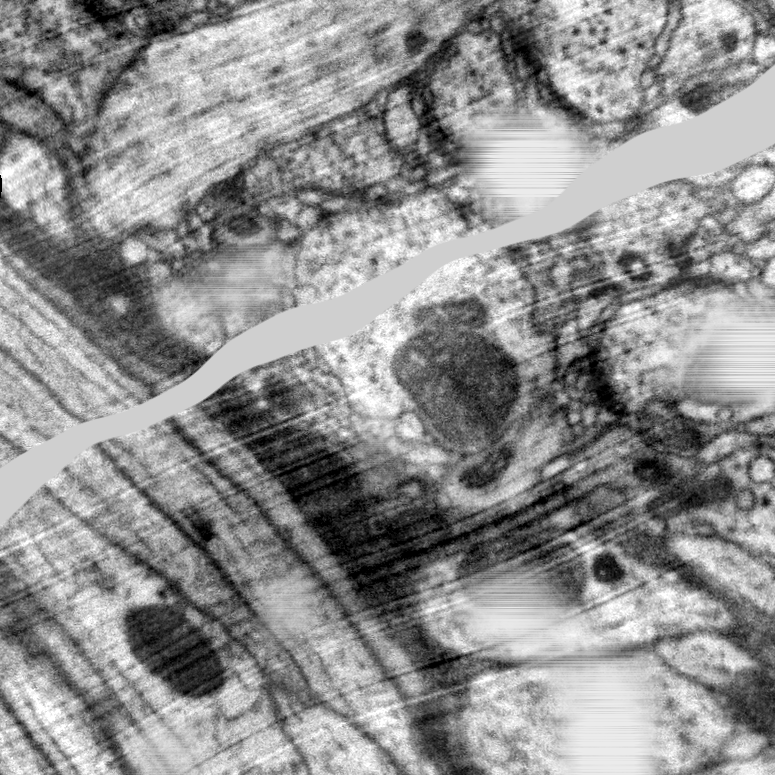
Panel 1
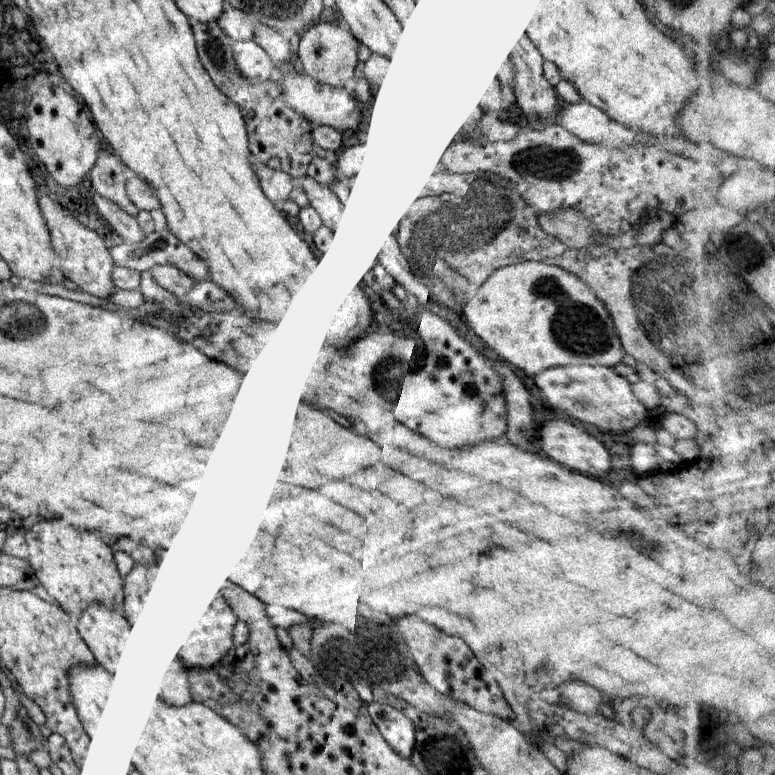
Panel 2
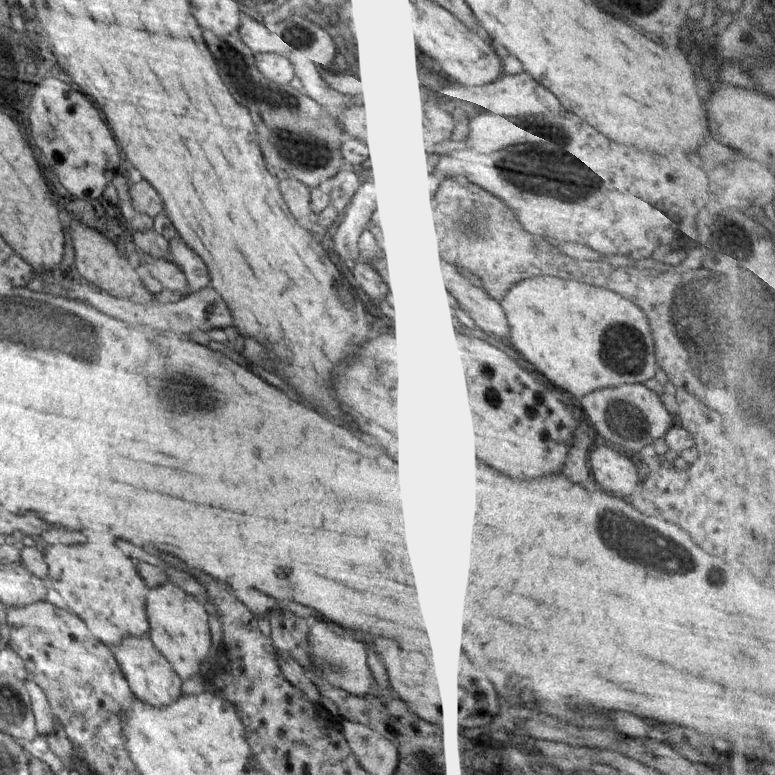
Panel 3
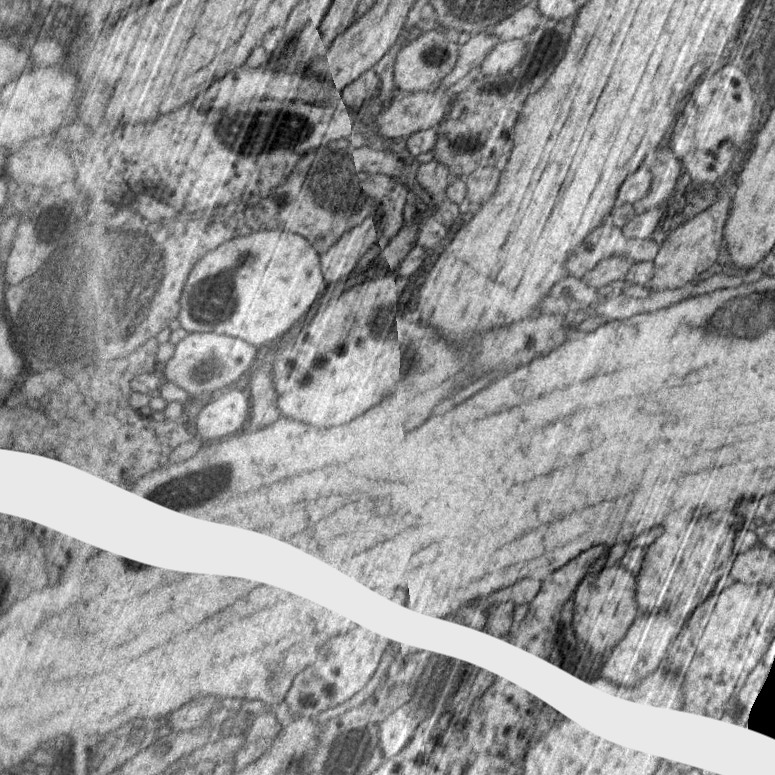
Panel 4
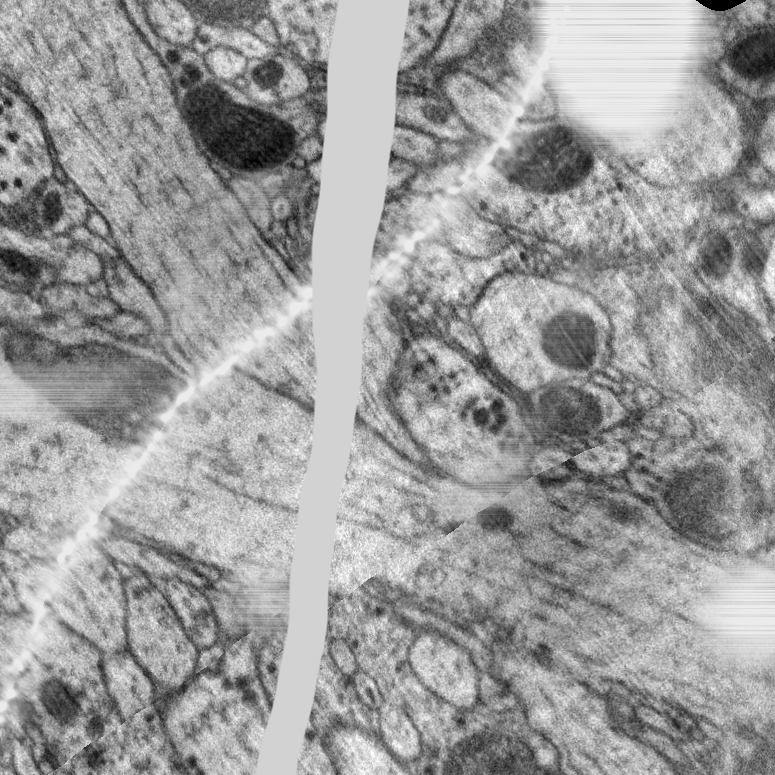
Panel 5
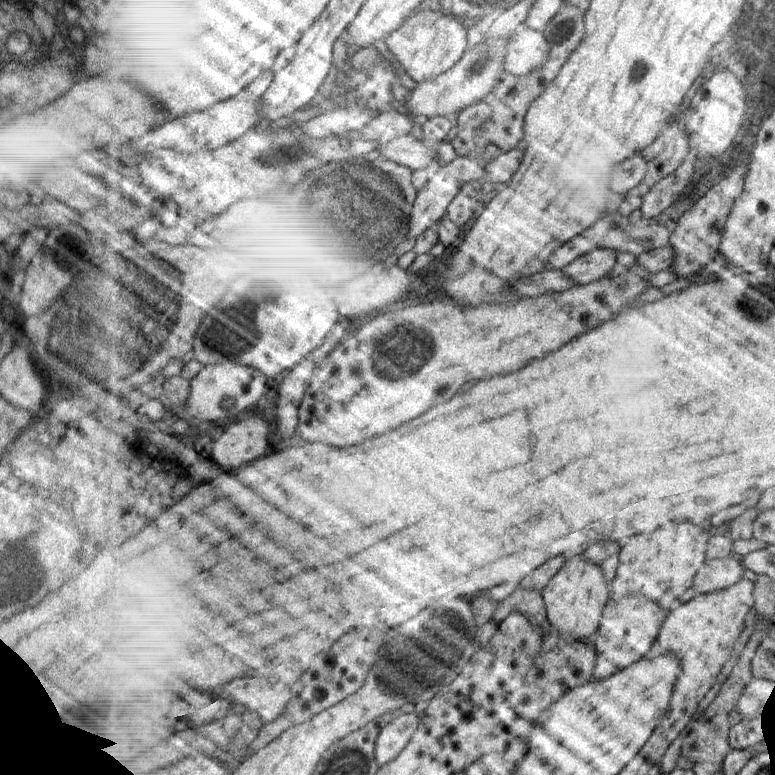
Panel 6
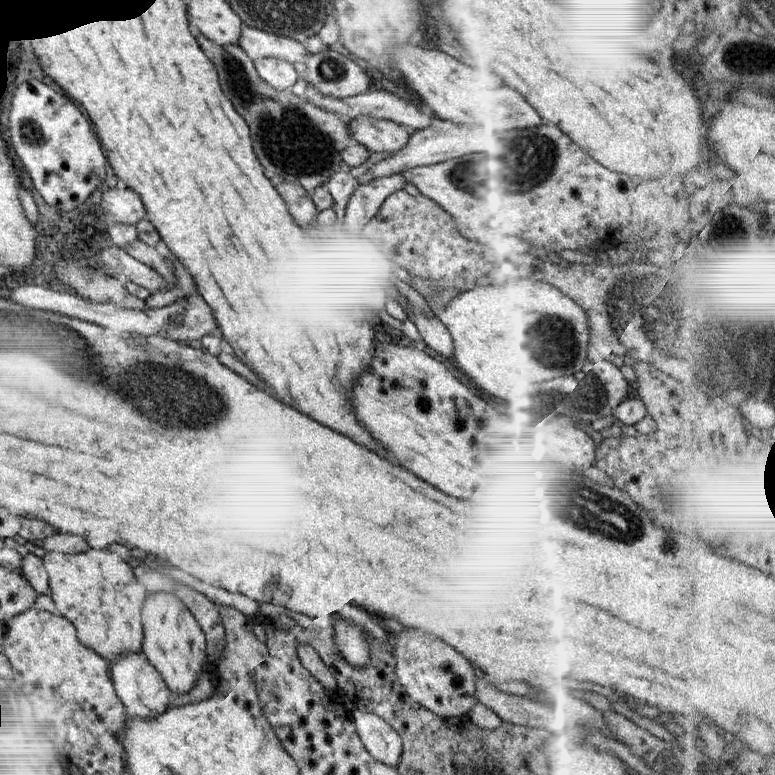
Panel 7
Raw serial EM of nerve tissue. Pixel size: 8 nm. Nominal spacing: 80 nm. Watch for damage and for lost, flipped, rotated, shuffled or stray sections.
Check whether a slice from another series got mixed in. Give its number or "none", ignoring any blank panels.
1

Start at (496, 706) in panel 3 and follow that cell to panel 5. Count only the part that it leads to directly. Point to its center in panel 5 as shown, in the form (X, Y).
(441, 666)

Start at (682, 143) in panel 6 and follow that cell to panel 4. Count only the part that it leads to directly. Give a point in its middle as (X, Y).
(665, 169)

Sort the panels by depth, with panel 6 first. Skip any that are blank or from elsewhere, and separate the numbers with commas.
6, 2, 4, 3, 7, 5

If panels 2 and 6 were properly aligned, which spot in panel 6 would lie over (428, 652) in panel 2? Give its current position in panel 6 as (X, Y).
(355, 664)

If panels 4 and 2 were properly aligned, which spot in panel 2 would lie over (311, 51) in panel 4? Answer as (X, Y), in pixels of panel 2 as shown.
(511, 85)

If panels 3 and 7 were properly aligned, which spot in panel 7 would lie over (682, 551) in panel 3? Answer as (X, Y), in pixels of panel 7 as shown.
(639, 520)

